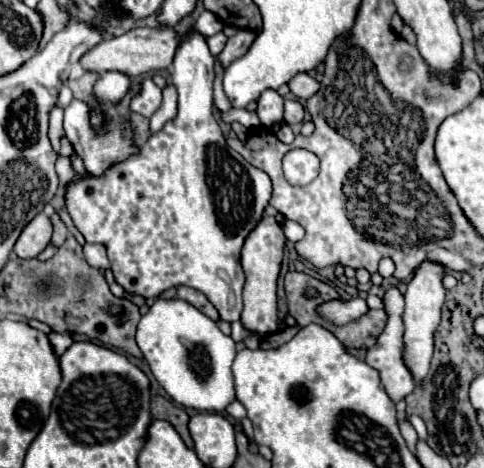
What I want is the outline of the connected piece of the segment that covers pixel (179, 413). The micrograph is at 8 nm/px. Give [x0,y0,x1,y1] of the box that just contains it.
[151,396,193,448]

